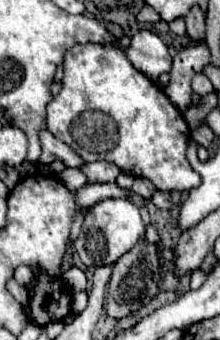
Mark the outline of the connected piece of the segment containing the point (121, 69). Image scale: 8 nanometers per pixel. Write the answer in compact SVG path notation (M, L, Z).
M96 43L74 45L64 55L64 77L60 93L48 103L46 117L48 131L74 149L84 161L110 161L132 177L144 177L154 183L158 191L190 191L202 181L186 159L190 129L182 113L162 93L162 89L140 73L128 59L124 49Z

